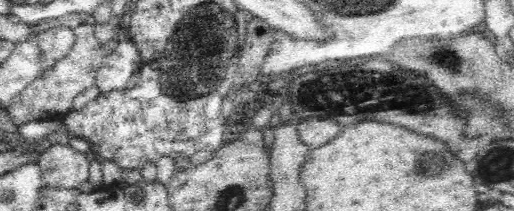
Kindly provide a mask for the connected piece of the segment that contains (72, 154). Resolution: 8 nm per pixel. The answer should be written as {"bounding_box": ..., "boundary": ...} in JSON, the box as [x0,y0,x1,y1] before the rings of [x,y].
{"bounding_box":[39,144,92,189],"boundary":[[[68,144],[46,145],[39,159],[45,186],[73,189],[88,181],[92,153],[79,152]]]}

